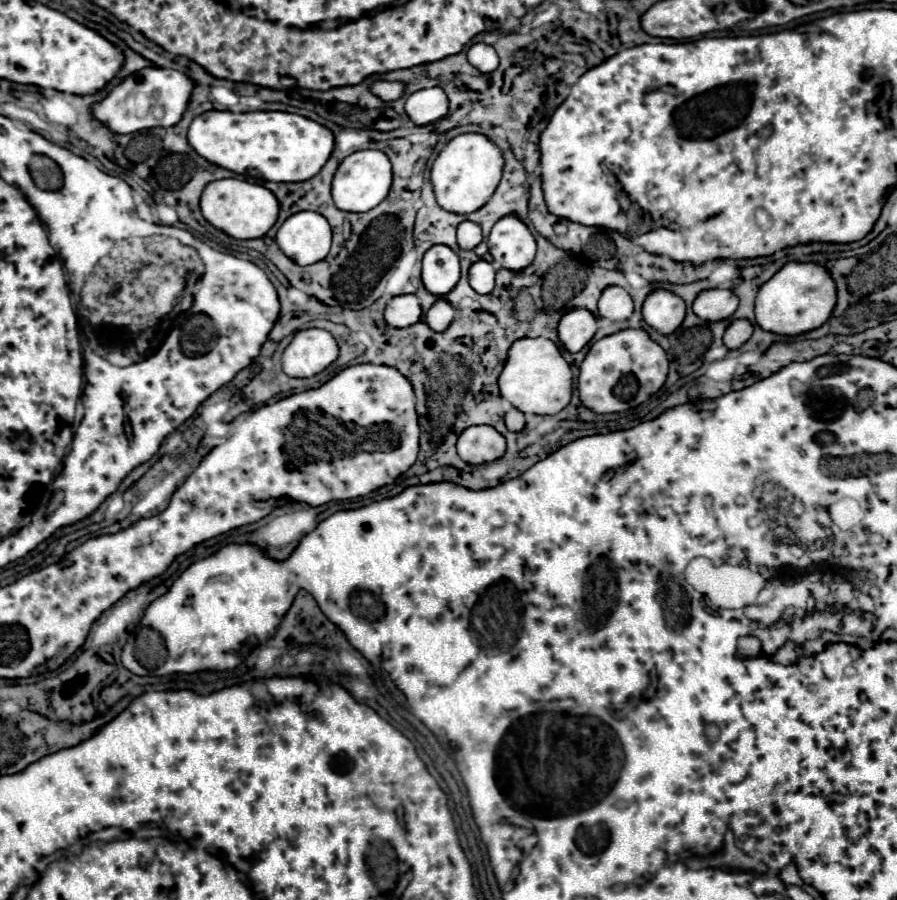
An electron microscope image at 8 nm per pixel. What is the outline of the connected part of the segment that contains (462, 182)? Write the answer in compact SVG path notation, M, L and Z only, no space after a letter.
M460 134L452 138L432 164L430 182L438 204L446 212L454 214L470 214L482 208L502 178L502 166L504 158L500 148L492 144L484 134Z

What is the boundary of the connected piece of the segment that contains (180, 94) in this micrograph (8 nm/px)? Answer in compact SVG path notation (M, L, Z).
M156 66L142 68L140 72L134 72L126 76L120 84L116 84L104 100L96 102L92 106L92 116L96 116L100 124L104 124L108 130L116 134L132 134L156 126L168 128L180 122L188 106L192 86L192 80L178 70L166 70Z

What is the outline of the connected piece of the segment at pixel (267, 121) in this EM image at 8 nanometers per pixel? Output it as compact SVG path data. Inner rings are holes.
M210 110L192 120L188 142L208 162L268 182L304 182L316 176L334 148L334 136L326 126L288 112L234 114Z

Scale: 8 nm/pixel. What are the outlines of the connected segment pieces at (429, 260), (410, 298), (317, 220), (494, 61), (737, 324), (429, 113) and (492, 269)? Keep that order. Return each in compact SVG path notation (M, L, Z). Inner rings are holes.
M432 246L424 254L422 282L426 290L438 298L446 296L460 280L460 260L448 246Z
M402 294L402 296L394 296L384 310L384 320L388 322L388 326L392 328L406 328L412 326L420 320L422 310L420 310L420 302L414 294Z
M296 212L278 230L280 250L300 266L326 258L332 242L328 220L318 212Z
M474 44L467 51L467 60L484 74L490 74L490 72L494 72L498 68L498 54L488 44Z
M734 320L724 332L724 344L728 350L740 348L752 336L752 324L748 320Z
M438 86L424 88L407 98L405 111L416 126L426 126L448 114L448 98Z
M480 260L470 268L470 286L478 294L490 294L494 288L494 276L496 276L496 266L486 260Z

